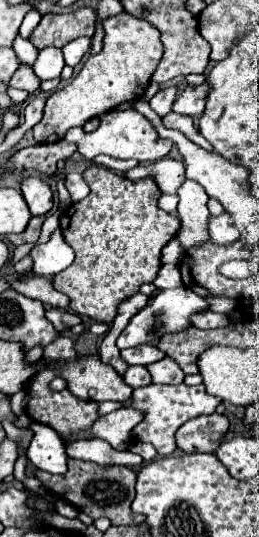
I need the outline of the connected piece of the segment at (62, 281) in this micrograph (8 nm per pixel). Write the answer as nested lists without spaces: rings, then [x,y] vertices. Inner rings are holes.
[[[103,166],[87,168],[83,172],[83,178],[91,188],[89,196],[77,204],[71,204],[61,214],[61,232],[77,256],[69,268],[53,278],[53,286],[71,300],[69,308],[73,312],[89,316],[97,322],[111,324],[117,316],[117,306],[129,296],[137,294],[141,284],[149,284],[155,280],[161,268],[161,248],[177,234],[181,222],[177,216],[167,214],[157,206],[161,190],[153,182],[153,178],[131,182],[129,178],[123,178]]]

